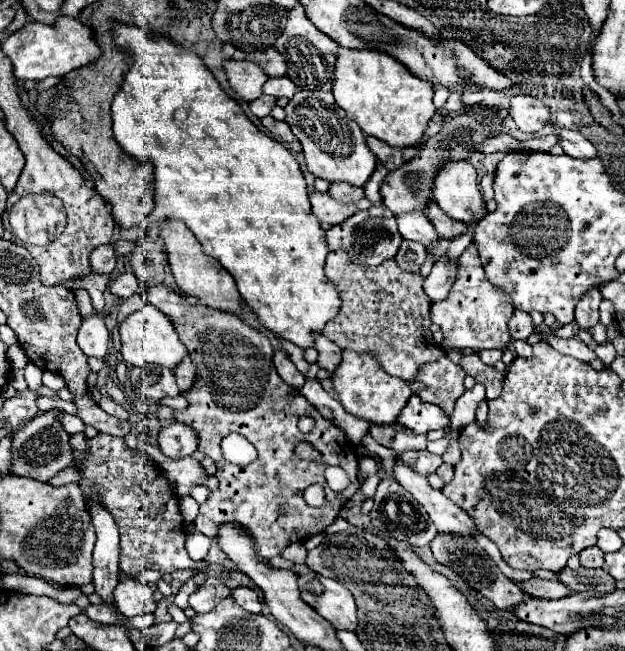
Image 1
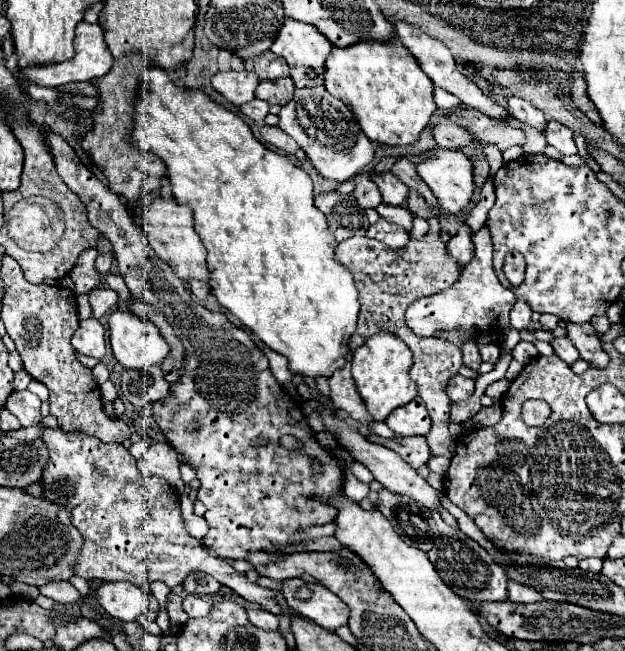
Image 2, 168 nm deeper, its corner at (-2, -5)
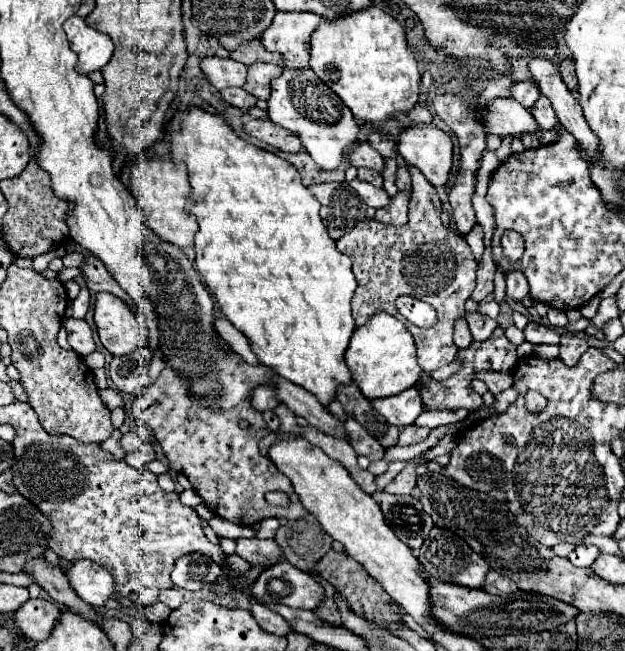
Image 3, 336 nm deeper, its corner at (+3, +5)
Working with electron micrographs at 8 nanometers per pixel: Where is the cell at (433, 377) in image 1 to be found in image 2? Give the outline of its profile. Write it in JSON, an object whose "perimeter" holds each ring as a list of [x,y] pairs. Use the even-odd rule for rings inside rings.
{"perimeter":[[[454,374],[448,384],[446,384],[446,396],[450,400],[450,404],[460,402],[460,400],[468,400],[474,392],[474,380],[472,378],[464,378],[460,374]]]}

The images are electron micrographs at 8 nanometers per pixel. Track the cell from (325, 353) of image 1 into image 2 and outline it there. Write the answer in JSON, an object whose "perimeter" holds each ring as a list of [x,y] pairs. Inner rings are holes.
{"perimeter":[[[350,356],[346,358],[346,364],[328,378],[328,384],[330,384],[330,400],[334,406],[346,410],[352,418],[360,420],[362,424],[372,422],[350,376]]]}

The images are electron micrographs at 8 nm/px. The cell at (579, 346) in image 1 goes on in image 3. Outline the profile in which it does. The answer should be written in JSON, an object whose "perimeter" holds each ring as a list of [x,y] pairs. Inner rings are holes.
{"perimeter":[[[529,322],[523,334],[525,334],[525,342],[529,344],[557,344],[559,342],[559,334],[553,328],[535,324],[535,322]]]}

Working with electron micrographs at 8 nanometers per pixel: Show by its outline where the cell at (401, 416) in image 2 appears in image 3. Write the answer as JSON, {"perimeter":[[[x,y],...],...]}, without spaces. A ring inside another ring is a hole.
{"perimeter":[[[407,388],[405,392],[387,398],[375,398],[371,400],[371,404],[387,422],[399,428],[413,424],[417,416],[423,412],[423,404],[417,388]]]}

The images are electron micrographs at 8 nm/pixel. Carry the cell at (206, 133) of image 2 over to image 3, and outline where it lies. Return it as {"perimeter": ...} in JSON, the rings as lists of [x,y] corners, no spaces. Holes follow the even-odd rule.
{"perimeter":[[[189,108],[187,114],[185,114],[185,120],[183,120],[183,130],[181,132],[173,132],[171,158],[175,162],[185,162],[185,166],[187,166],[189,184],[191,184],[189,200],[193,200],[193,204],[189,204],[187,210],[195,216],[195,220],[199,224],[199,232],[195,236],[195,252],[197,252],[195,266],[197,266],[199,274],[203,276],[207,290],[211,292],[211,296],[219,304],[219,308],[225,314],[225,318],[239,332],[243,332],[243,336],[249,340],[253,354],[257,356],[257,360],[263,366],[273,368],[277,374],[281,374],[289,382],[305,388],[307,392],[311,392],[327,408],[329,402],[335,398],[337,388],[341,384],[351,384],[353,382],[351,370],[345,364],[345,350],[347,350],[349,338],[351,338],[351,334],[355,330],[355,322],[353,322],[353,316],[351,316],[351,296],[353,296],[353,292],[357,288],[357,280],[355,280],[355,276],[351,272],[349,258],[335,248],[335,240],[329,238],[329,234],[327,234],[327,230],[325,230],[325,226],[323,226],[323,222],[319,218],[319,202],[303,186],[299,172],[287,160],[283,160],[283,158],[279,158],[279,156],[275,156],[271,152],[259,150],[253,144],[245,142],[243,138],[239,138],[233,132],[233,128],[225,120],[221,120],[219,114],[207,114],[201,108]]]}

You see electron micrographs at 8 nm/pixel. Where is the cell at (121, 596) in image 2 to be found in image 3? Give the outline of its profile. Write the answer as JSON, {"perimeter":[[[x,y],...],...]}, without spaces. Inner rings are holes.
{"perimeter":[[[75,560],[65,570],[65,576],[75,594],[91,606],[103,606],[115,594],[109,572],[89,560]]]}

